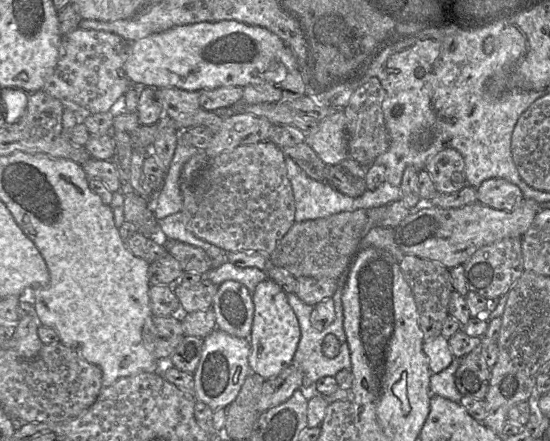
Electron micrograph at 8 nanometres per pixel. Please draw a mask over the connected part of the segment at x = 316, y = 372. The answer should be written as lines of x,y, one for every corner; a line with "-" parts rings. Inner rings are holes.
346,269
338,278
337,290
331,297
334,301
335,320
322,331
316,330
311,324
310,316
314,307
303,302
296,295
296,293
287,293
288,302
298,319
300,331
301,331
300,341
298,343
297,350
295,352
295,355
291,363
291,365
298,368
303,374
303,381
302,381
301,388
304,388
304,389
310,388
312,386
315,386
315,383
320,378
323,378
326,376
334,377
339,371
343,369
350,370
351,368
350,350
349,350
349,345
346,342
346,334
343,327
344,315
343,315
343,306
342,306
342,293
347,283
348,274
349,274
349,269
-
328,334
334,334
338,338
341,344
339,353
334,358
327,358
322,351
322,344
323,344
324,338

